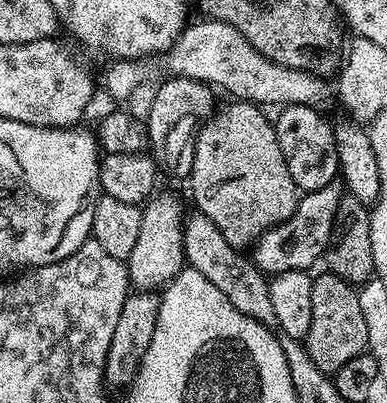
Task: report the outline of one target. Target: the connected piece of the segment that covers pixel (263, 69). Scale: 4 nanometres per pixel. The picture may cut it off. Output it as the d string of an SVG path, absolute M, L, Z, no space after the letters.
M207 17L201 20L185 27L179 41L165 52L164 61L171 76L198 80L220 91L229 91L233 100L257 105L280 103L284 107L306 105L319 108L320 103L331 97L327 78L302 69L290 69L262 57L262 53L234 29L234 25Z

